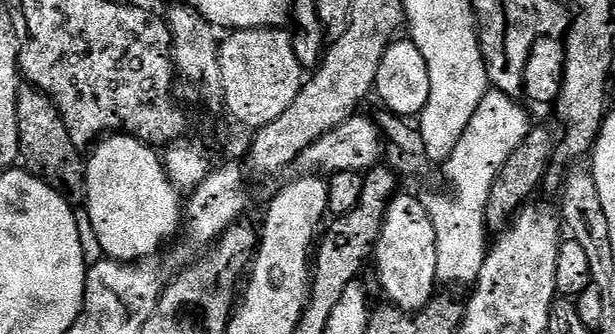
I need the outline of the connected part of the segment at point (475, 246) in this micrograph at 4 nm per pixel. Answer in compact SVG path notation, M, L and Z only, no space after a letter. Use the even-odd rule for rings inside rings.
M490 90L480 102L472 120L463 132L454 152L442 164L447 182L455 189L452 194L430 194L423 197L426 211L432 220L437 236L437 278L443 285L450 282L473 285L480 274L488 253L488 231L486 229L486 212L488 196L500 168L507 162L512 152L523 143L524 137L532 128L521 103L495 90Z

